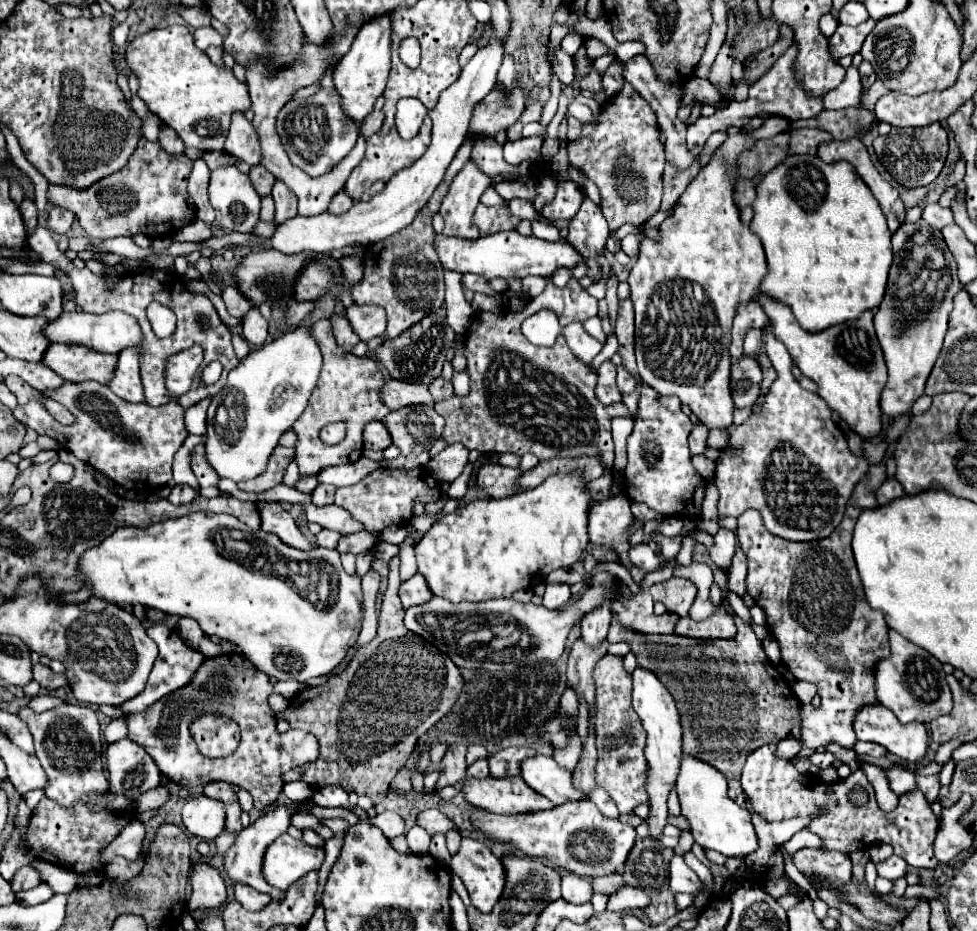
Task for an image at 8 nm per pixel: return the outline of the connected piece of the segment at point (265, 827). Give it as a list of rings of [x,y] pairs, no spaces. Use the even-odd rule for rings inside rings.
[[[275,802],[271,808],[267,808],[249,828],[243,828],[235,840],[235,844],[227,850],[225,854],[225,870],[229,874],[229,878],[233,882],[243,882],[243,884],[249,884],[253,886],[255,890],[259,892],[265,892],[273,898],[283,898],[283,892],[279,888],[273,888],[271,884],[265,882],[265,878],[261,876],[261,856],[265,854],[265,848],[269,842],[273,842],[279,834],[283,834],[289,826],[289,818],[291,818],[291,808],[287,804],[279,804]]]

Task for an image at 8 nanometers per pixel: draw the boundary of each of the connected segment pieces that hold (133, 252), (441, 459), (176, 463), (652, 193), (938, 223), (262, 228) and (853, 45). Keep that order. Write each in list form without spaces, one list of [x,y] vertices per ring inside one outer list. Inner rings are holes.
[[[117,237],[113,239],[103,240],[94,245],[99,250],[109,250],[113,254],[125,256],[129,260],[145,260],[149,256],[153,256],[151,248],[139,248],[133,244],[133,240],[129,237]]]
[[[451,444],[445,450],[441,450],[437,456],[433,456],[427,468],[441,484],[453,482],[457,476],[461,476],[467,458],[469,458],[469,450],[463,444]]]
[[[187,436],[183,446],[177,450],[177,456],[173,460],[173,480],[177,484],[189,484],[197,490],[199,494],[199,484],[197,484],[197,478],[193,476],[191,472],[191,454],[193,454],[193,448],[197,444],[203,444],[205,442],[205,436]]]
[[[625,84],[617,96],[605,100],[595,128],[571,142],[567,152],[569,162],[581,168],[601,190],[601,212],[607,218],[611,232],[627,222],[639,226],[659,210],[663,192],[661,174],[665,164],[659,124],[649,104],[641,100],[631,84]]]
[[[937,202],[935,204],[927,204],[923,208],[923,220],[927,224],[931,224],[933,228],[941,230],[941,228],[953,224],[953,212],[949,208],[941,208]]]
[[[259,221],[257,226],[253,229],[252,233],[256,236],[269,239],[274,234],[277,227],[278,226],[273,221],[272,222]]]
[[[869,18],[863,24],[851,28],[851,26],[837,26],[835,34],[833,34],[833,48],[841,50],[841,52],[859,52],[863,40],[867,38],[867,34],[873,30],[875,20]]]

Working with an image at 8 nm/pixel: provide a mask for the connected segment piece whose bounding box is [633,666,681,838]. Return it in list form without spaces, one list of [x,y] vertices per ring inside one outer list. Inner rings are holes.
[[[637,666],[633,670],[633,708],[639,714],[643,728],[647,730],[647,748],[645,756],[649,760],[649,800],[651,800],[651,816],[649,834],[653,838],[661,836],[663,826],[667,824],[667,794],[671,792],[677,778],[677,764],[681,758],[681,720],[679,710],[671,692],[661,684],[661,680],[647,668]]]

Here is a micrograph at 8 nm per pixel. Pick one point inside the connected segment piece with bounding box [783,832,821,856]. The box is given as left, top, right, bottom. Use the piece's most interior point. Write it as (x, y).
(801, 840)

